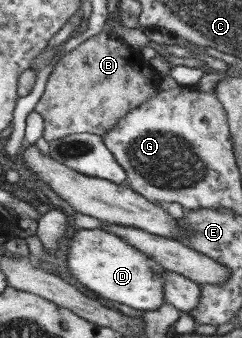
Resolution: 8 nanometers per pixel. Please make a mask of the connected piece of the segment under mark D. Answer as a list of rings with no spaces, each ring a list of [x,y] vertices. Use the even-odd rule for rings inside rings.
[[[101,228],[78,229],[70,242],[66,260],[69,272],[99,298],[130,306],[141,313],[164,303],[162,272],[165,270],[138,248],[131,247],[121,235]]]

